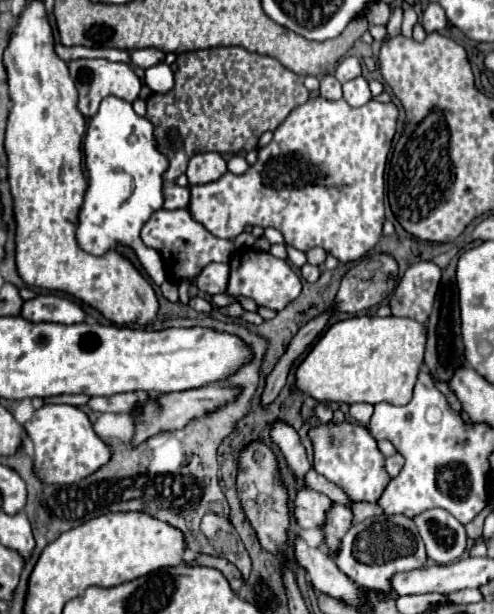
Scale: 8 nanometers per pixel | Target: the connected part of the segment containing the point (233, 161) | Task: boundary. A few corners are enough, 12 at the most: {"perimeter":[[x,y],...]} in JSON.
{"perimeter":[[232,155],[228,159],[228,171],[240,175],[248,169],[242,155]]}

